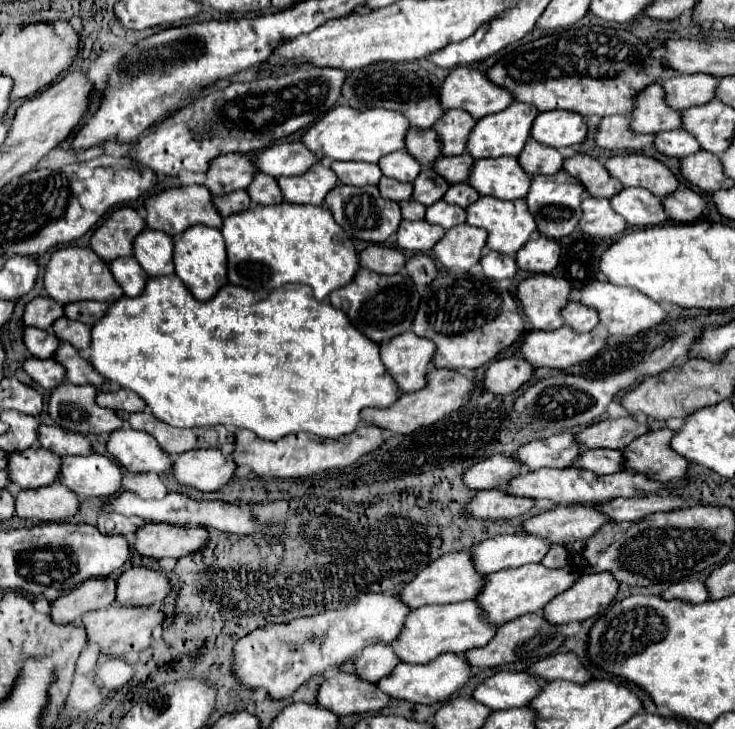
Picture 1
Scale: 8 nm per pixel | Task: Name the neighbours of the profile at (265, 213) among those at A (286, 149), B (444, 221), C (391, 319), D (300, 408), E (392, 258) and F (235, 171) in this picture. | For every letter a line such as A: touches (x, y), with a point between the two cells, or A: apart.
A: apart
B: apart
C: touches (343, 285)
D: touches (278, 288)
E: touches (358, 260)
F: apart

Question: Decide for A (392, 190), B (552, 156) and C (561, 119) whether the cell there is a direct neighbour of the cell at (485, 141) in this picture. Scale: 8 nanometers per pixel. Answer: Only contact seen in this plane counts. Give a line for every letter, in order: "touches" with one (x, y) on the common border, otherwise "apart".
A: apart
B: touches (523, 147)
C: touches (531, 124)

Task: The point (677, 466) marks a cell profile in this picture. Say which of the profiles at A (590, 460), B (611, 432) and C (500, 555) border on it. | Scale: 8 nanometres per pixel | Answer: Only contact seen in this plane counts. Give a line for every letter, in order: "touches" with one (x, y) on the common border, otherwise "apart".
A: touches (625, 458)
B: touches (636, 438)
C: apart

